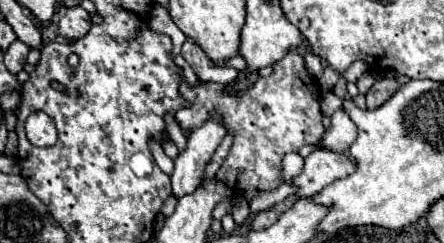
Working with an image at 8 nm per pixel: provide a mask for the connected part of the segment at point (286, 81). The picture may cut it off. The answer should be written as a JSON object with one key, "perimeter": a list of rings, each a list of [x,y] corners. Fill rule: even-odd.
{"perimeter":[[[290,48],[288,54],[278,64],[274,64],[274,72],[266,78],[258,78],[246,92],[230,94],[228,86],[244,82],[244,78],[246,78],[246,74],[238,72],[236,80],[232,80],[230,84],[216,84],[216,82],[198,80],[196,86],[190,86],[184,80],[184,76],[180,76],[180,94],[184,100],[190,102],[190,106],[180,108],[174,116],[176,116],[176,122],[180,124],[180,128],[184,130],[184,134],[192,134],[196,128],[200,128],[210,118],[210,114],[220,116],[224,128],[234,136],[234,142],[230,146],[226,160],[222,162],[220,170],[216,172],[216,178],[220,182],[224,182],[234,192],[236,198],[244,198],[246,202],[250,202],[266,190],[276,190],[284,182],[282,180],[284,154],[298,152],[304,144],[318,142],[324,134],[324,126],[322,126],[322,112],[320,112],[320,90],[316,86],[316,80],[308,74],[308,70],[304,66],[304,56],[298,50]]]}

